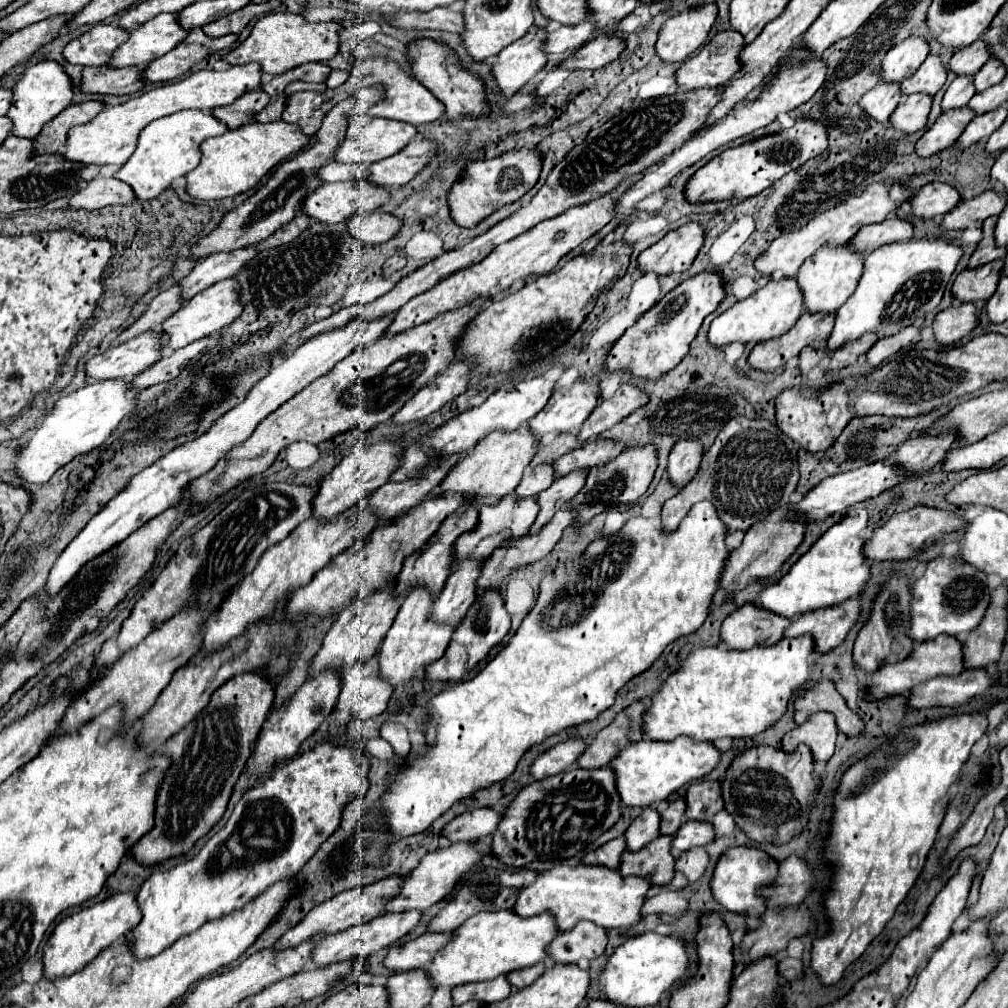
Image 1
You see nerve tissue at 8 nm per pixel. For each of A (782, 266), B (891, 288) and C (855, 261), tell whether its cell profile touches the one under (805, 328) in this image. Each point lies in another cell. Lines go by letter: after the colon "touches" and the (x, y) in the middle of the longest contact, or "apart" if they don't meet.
A: apart
B: touches (830, 331)
C: touches (818, 313)

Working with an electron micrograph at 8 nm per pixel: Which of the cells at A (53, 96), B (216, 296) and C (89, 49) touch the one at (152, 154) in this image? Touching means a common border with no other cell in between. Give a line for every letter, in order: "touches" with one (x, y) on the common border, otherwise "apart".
A: apart
B: apart
C: apart

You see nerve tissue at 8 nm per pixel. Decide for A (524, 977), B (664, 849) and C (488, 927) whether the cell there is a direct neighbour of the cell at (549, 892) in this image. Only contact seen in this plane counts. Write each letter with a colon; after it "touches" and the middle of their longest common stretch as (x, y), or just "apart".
A: apart
B: touches (636, 874)
C: touches (537, 914)

